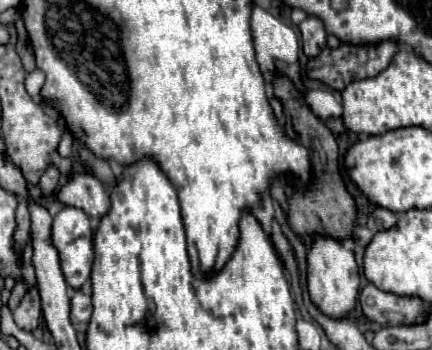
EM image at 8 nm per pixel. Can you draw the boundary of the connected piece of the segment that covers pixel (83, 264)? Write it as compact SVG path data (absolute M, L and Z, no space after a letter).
M64 206L52 222L52 244L58 250L66 284L78 290L92 270L92 226L86 212Z

